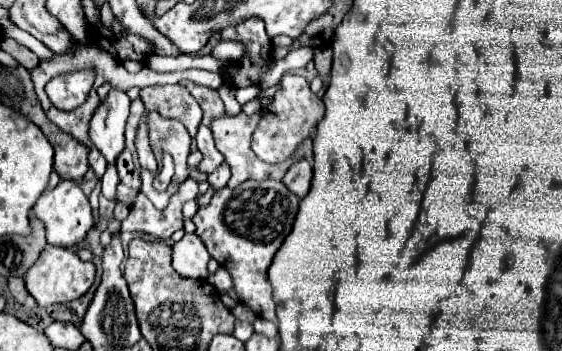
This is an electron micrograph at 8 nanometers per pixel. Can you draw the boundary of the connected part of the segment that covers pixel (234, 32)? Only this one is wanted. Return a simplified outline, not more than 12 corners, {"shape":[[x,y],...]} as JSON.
{"shape":[[261,18],[223,28],[223,40],[245,46],[223,72],[233,88],[261,86],[273,44]]}

